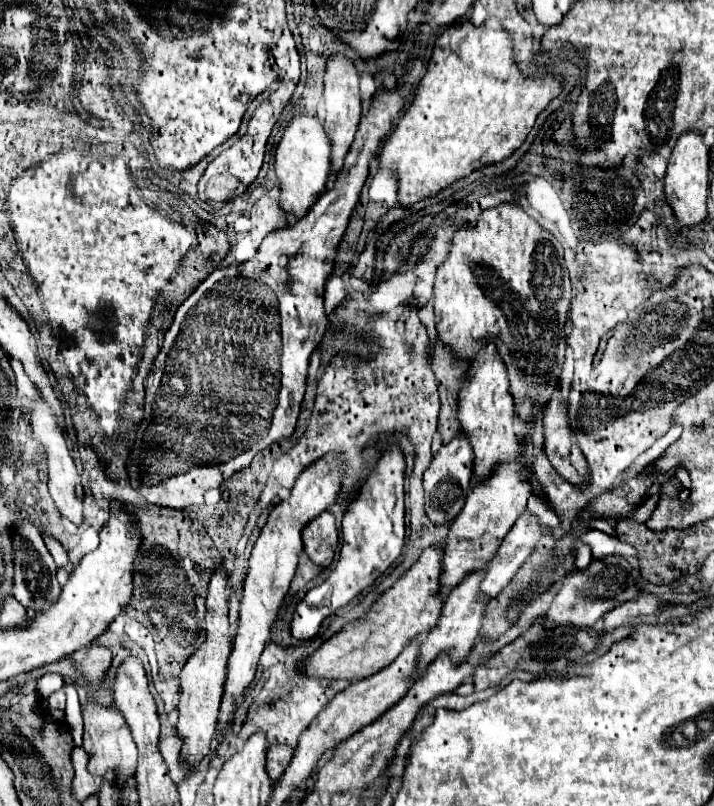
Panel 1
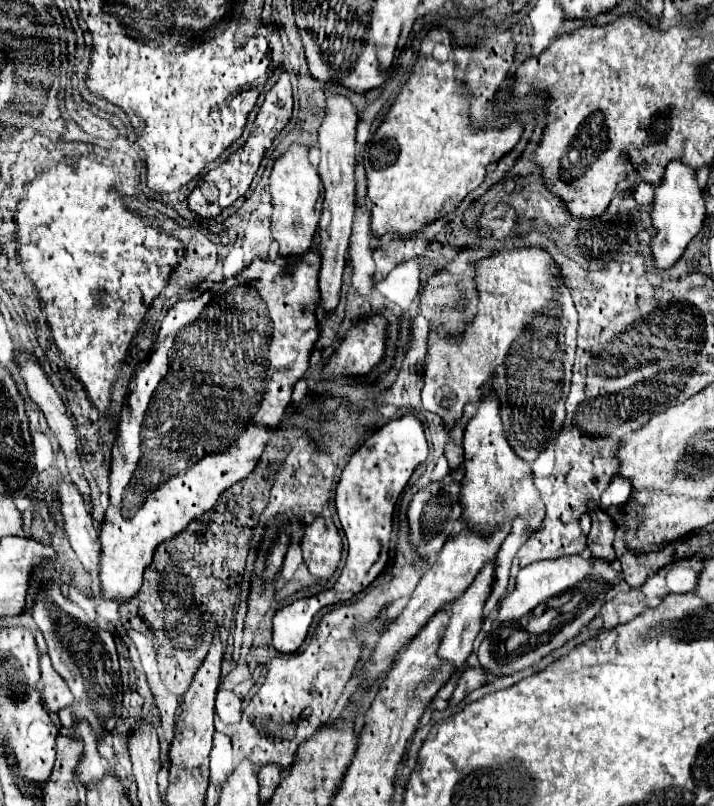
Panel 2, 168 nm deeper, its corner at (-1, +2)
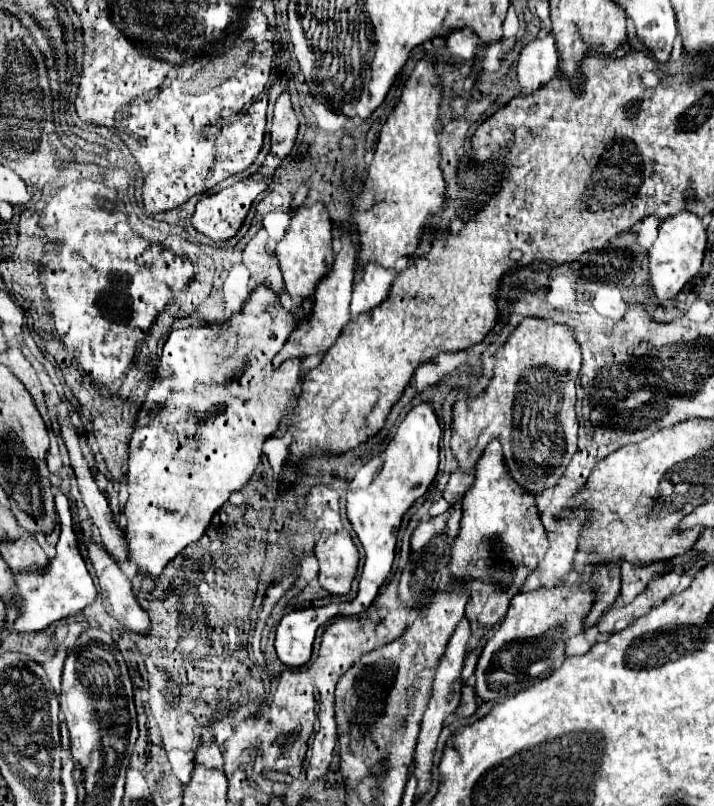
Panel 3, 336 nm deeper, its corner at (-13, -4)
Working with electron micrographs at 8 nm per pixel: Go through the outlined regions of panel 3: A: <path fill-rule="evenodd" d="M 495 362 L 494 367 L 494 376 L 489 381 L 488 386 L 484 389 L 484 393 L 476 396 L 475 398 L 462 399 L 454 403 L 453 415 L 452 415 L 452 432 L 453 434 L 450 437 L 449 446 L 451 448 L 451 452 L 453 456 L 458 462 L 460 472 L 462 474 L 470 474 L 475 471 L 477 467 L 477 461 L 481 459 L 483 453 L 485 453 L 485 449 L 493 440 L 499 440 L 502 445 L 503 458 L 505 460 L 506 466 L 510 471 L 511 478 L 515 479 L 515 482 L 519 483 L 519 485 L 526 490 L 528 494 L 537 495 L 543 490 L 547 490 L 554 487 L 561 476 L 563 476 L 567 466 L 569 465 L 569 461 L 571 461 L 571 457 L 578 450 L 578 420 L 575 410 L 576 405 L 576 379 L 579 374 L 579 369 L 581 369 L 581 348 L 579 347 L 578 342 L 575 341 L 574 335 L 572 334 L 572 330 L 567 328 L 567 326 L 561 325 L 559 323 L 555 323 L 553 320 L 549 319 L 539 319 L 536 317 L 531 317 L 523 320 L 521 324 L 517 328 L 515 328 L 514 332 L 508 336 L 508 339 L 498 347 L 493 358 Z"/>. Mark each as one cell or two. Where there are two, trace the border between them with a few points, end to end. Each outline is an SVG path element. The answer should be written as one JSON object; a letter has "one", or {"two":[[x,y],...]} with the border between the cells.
{"A":"one"}

